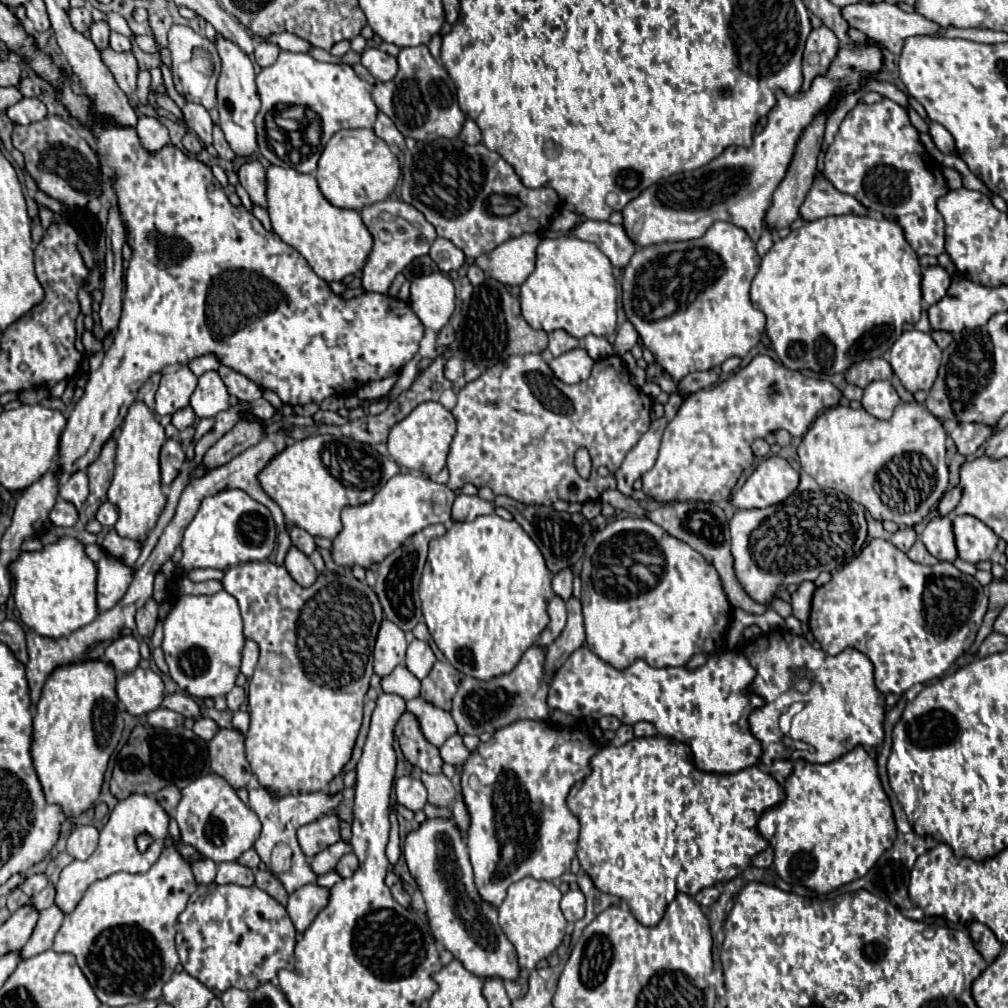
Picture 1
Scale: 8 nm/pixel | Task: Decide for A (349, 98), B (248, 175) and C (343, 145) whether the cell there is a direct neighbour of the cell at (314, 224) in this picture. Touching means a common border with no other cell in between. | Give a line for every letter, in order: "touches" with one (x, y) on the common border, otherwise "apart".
A: touches (292, 168)
B: touches (266, 189)
C: touches (328, 200)

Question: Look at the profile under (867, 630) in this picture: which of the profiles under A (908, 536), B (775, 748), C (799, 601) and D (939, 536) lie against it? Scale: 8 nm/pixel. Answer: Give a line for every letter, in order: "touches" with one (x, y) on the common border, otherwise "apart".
A: touches (896, 547)
B: touches (860, 652)
C: touches (811, 603)
D: touches (945, 560)

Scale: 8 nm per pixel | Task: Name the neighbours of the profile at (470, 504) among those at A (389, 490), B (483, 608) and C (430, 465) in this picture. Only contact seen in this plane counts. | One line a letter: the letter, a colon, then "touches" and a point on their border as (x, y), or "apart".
A: touches (451, 509)
B: touches (473, 518)
C: apart

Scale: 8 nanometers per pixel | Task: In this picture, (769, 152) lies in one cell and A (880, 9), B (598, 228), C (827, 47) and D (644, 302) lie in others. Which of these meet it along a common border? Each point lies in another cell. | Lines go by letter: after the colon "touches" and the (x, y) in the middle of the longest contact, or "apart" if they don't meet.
A: touches (874, 43)
B: touches (629, 235)
C: touches (823, 74)
D: touches (703, 234)

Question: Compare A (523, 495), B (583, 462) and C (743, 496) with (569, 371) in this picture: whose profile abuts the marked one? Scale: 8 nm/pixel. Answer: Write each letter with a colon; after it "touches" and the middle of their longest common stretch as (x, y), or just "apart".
A: touches (562, 380)
B: apart
C: apart

